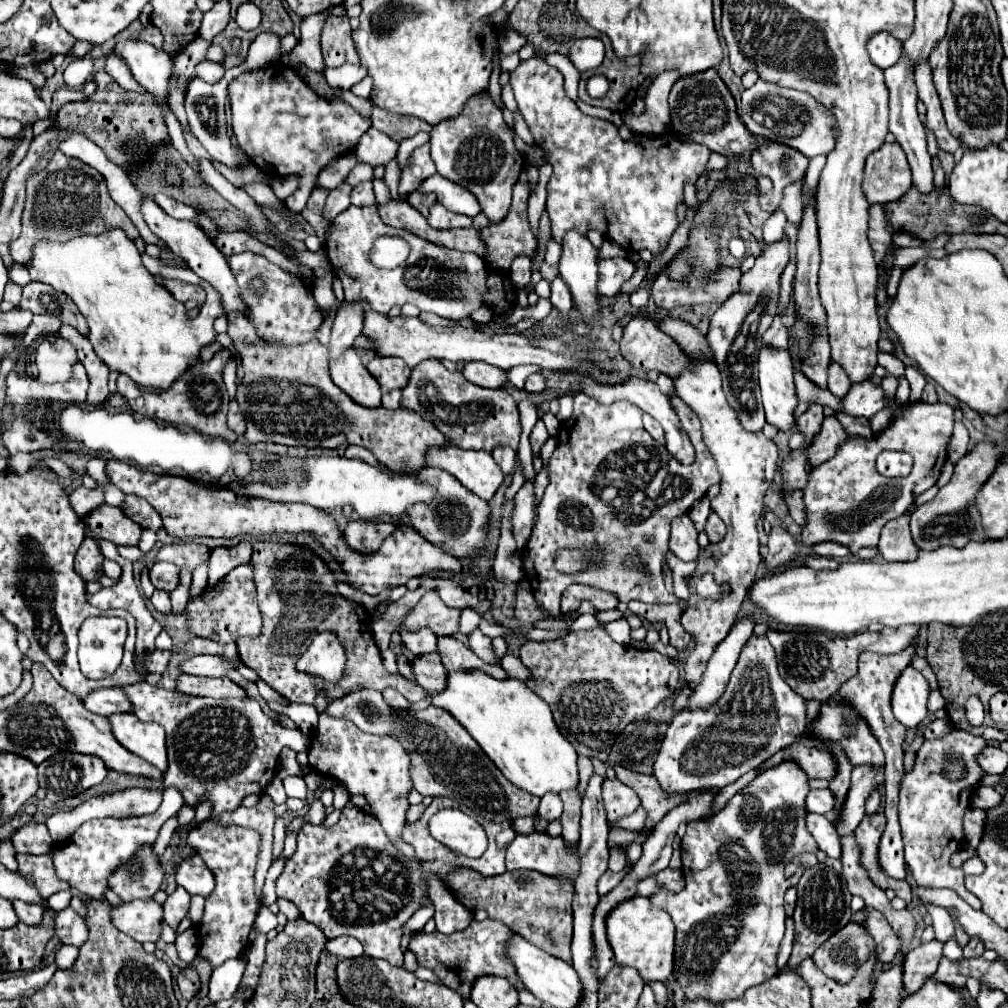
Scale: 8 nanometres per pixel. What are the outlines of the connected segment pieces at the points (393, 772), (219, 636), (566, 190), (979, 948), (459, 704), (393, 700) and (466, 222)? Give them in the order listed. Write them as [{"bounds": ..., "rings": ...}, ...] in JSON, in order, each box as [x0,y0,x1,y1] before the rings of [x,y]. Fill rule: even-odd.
[{"bounds":[308,713,416,857],"rings":[[[322,713],[308,749],[308,761],[310,767],[320,771],[322,775],[340,779],[352,795],[366,795],[374,817],[380,821],[384,833],[388,833],[392,845],[396,845],[396,849],[400,849],[400,853],[404,853],[406,857],[416,857],[414,847],[402,839],[402,829],[406,825],[404,815],[410,805],[406,793],[412,789],[412,781],[408,775],[410,761],[406,749],[394,737],[374,737],[370,733],[362,733],[348,719],[334,719]]]},{"bounds":[186,563,262,643],"rings":[[[252,563],[238,565],[232,569],[232,579],[220,581],[216,589],[204,589],[200,595],[192,597],[186,605],[186,627],[198,635],[218,643],[236,643],[240,637],[258,637],[262,629],[262,617],[256,601],[256,583],[252,573]]]},{"bounds":[510,55,712,255],"rings":[[[538,55],[522,61],[510,73],[510,83],[518,101],[518,109],[522,111],[522,117],[534,135],[534,143],[546,151],[544,159],[554,167],[554,173],[548,181],[546,203],[546,211],[552,223],[552,239],[562,243],[564,235],[572,229],[576,229],[580,235],[586,235],[590,229],[594,229],[620,247],[632,251],[646,249],[652,255],[664,253],[672,233],[680,225],[676,209],[684,203],[684,185],[696,183],[700,173],[706,169],[712,151],[706,145],[696,141],[692,143],[692,139],[684,139],[676,133],[660,137],[634,133],[628,141],[624,141],[618,135],[616,125],[610,121],[584,115],[578,105],[564,93],[564,77],[560,77],[560,73]]]},{"bounds":[964,937,984,957],"rings":[[[970,937],[970,941],[964,947],[964,957],[976,957],[982,955],[982,951],[984,951],[984,943],[978,937]]]},{"bounds":[430,671,578,797],"rings":[[[448,671],[446,687],[430,695],[432,705],[446,709],[516,787],[542,797],[548,791],[572,789],[578,781],[576,751],[556,729],[552,711],[524,681],[494,679],[482,671]]]},{"bounds":[384,689,410,709],"rings":[[[386,689],[384,691],[384,699],[386,699],[388,705],[392,705],[396,709],[410,709],[408,699],[404,699],[404,695],[398,693],[398,691],[394,691],[394,689]]]},{"bounds":[428,203,472,229],"rings":[[[434,203],[430,209],[428,223],[434,229],[460,229],[460,227],[472,227],[472,217],[452,213],[444,209],[440,203]]]}]

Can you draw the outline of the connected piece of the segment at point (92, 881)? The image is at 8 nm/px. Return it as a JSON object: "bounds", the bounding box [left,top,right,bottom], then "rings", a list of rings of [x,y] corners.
{"bounds":[50,787,184,899],"rings":[[[170,787],[164,791],[164,801],[160,809],[152,815],[130,817],[130,819],[104,817],[104,819],[86,821],[76,829],[76,833],[68,841],[56,843],[56,847],[50,849],[56,875],[62,881],[70,883],[70,887],[74,887],[80,895],[92,899],[104,899],[104,893],[110,889],[108,877],[116,869],[120,869],[120,865],[126,865],[126,861],[132,859],[132,855],[136,855],[144,845],[152,845],[164,821],[170,819],[182,807],[182,803],[184,799],[180,791],[176,787]]]}

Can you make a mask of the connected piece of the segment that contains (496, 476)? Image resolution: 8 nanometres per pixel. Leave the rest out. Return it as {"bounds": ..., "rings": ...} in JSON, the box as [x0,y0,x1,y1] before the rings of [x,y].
{"bounds":[426,445,504,501],"rings":[[[436,445],[428,449],[426,467],[440,467],[448,471],[484,501],[490,501],[504,481],[504,475],[490,453],[466,451],[456,445]]]}

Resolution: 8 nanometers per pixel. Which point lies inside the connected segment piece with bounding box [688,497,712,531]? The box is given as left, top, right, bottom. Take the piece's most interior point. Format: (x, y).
(700, 510)

